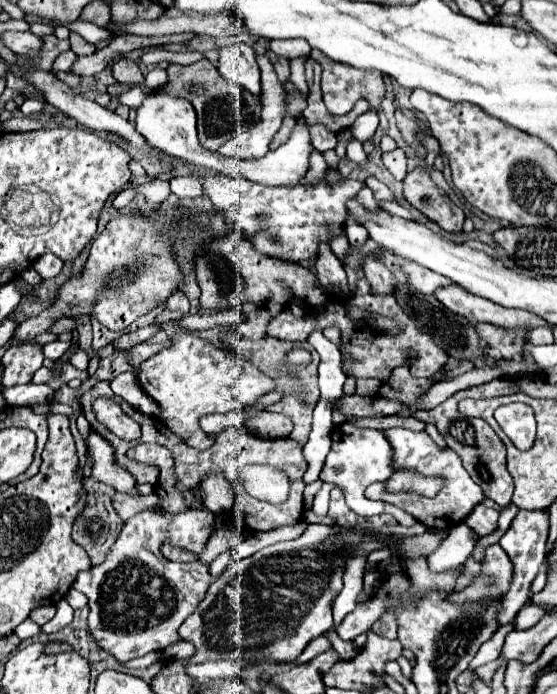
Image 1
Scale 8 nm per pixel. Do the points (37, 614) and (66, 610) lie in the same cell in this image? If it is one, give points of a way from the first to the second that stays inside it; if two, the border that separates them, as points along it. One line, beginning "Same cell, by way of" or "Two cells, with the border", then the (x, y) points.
Two cells, with the border (42, 627), (45, 624), (47, 624), (49, 620), (52, 620), (55, 617), (56, 605)

